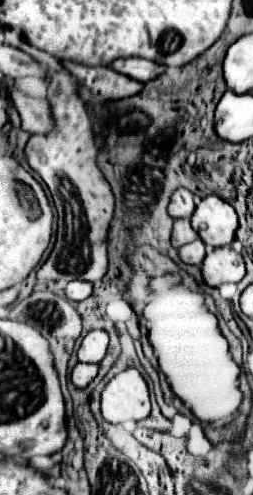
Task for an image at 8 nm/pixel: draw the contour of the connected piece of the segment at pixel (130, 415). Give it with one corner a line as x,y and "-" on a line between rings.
136,368
116,374
102,392
102,416
108,422
144,420
150,414
148,386

